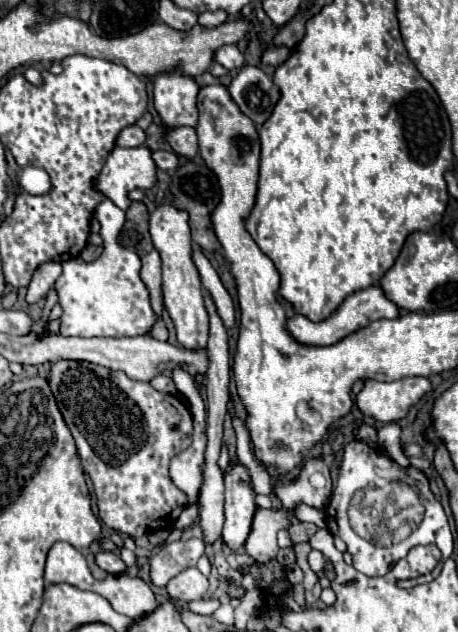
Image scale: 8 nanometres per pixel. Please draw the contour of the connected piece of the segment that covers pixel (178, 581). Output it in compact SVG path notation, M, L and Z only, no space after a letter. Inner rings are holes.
M192 566L174 576L168 582L166 590L172 600L182 600L182 602L200 600L208 590L208 578L196 566Z

